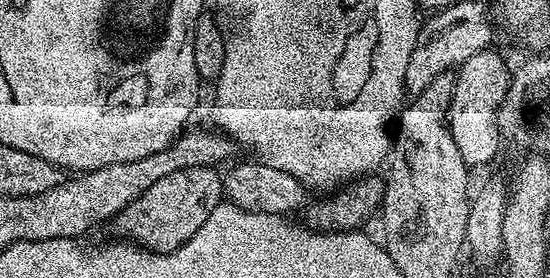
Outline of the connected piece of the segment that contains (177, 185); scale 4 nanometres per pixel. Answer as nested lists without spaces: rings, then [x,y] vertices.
[[[214,166],[177,169],[177,173],[145,189],[137,201],[125,205],[120,215],[115,216],[114,226],[119,226],[128,240],[159,255],[177,250],[201,229],[201,225],[205,225],[205,217],[209,217],[224,198],[223,175],[215,171],[218,170]]]

